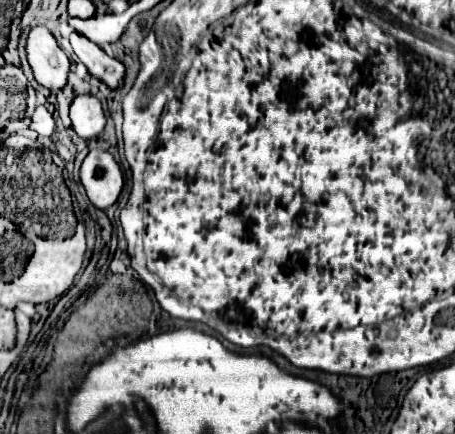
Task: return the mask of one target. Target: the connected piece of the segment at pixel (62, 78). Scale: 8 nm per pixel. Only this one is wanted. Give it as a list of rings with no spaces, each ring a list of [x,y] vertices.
[[[35,26],[27,36],[27,60],[35,80],[47,90],[63,90],[67,86],[69,58],[59,48],[45,26]]]

